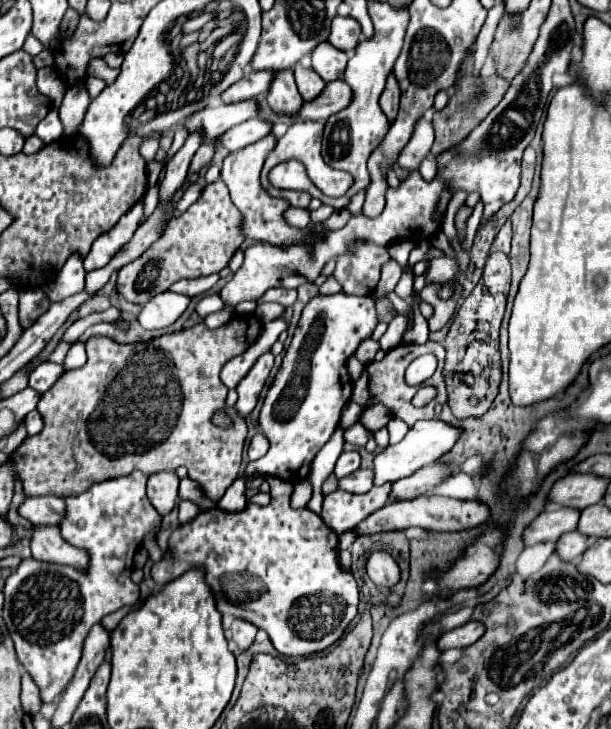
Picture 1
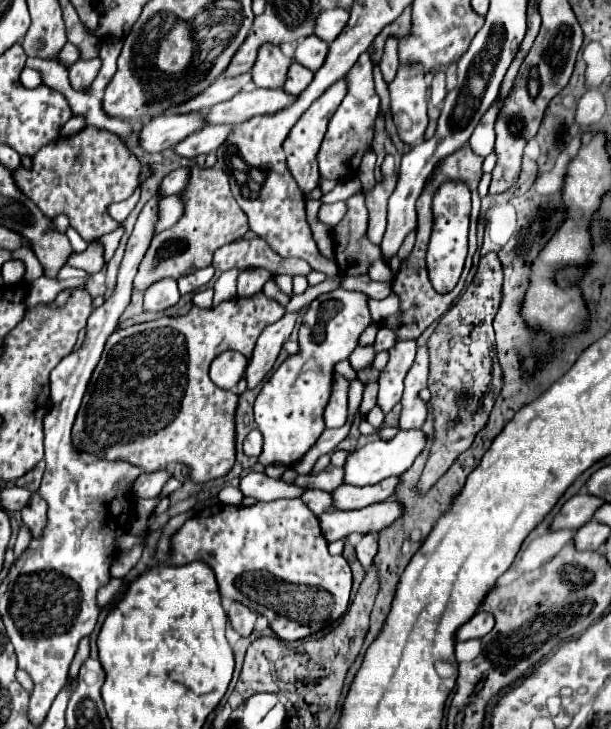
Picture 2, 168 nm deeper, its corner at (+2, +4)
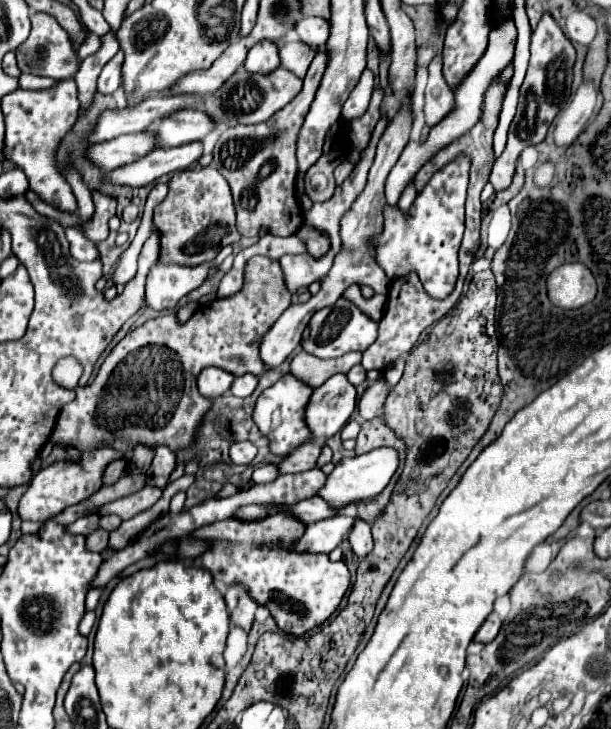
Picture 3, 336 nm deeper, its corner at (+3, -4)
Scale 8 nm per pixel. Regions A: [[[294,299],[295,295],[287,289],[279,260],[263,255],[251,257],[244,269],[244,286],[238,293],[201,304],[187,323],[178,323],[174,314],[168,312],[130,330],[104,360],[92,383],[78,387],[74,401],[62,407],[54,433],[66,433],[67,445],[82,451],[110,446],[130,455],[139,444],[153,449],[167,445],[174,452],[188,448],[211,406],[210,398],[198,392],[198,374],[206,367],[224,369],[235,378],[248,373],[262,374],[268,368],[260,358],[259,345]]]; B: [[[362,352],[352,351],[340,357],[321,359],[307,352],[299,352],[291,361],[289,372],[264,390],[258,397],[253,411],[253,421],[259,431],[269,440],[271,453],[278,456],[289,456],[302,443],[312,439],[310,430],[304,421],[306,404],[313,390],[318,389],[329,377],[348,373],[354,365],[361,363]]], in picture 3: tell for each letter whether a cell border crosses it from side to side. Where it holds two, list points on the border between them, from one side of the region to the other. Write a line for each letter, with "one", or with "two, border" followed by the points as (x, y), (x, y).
A: one
B: two, border (289, 371), (300, 380), (312, 390)

